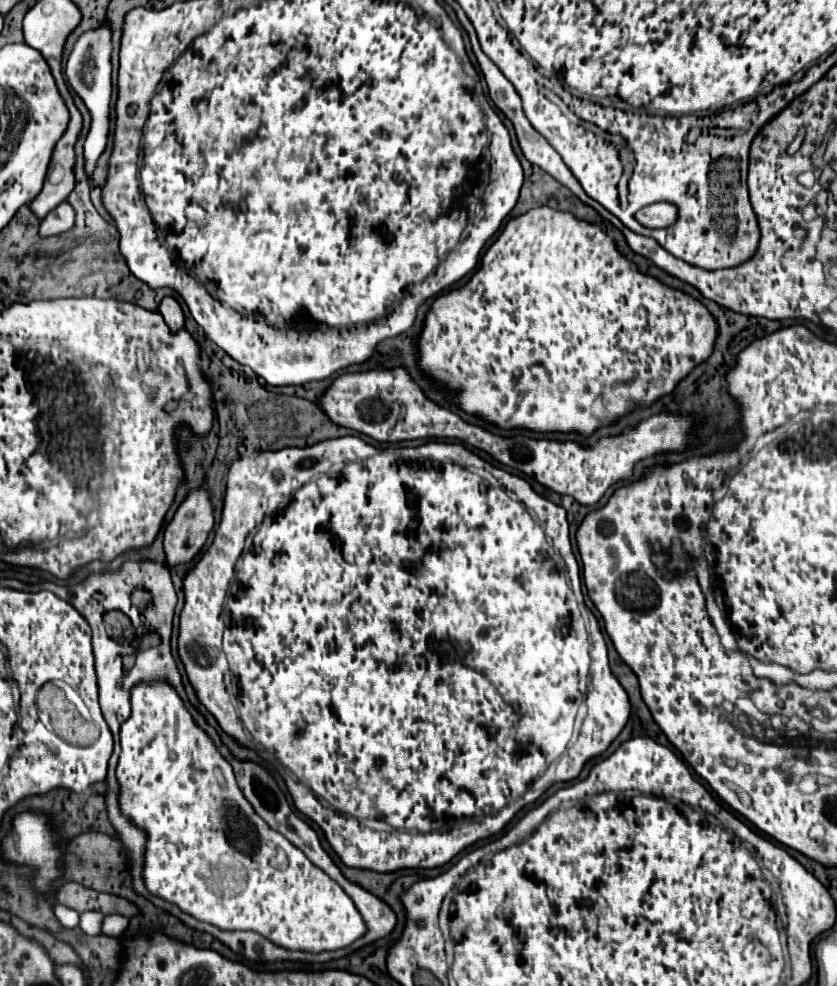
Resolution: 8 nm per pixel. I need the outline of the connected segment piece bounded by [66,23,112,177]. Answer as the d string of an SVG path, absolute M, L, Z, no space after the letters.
M104 23L98 29L86 31L74 45L74 51L68 59L66 65L66 75L70 85L74 87L74 91L84 99L86 107L92 113L92 127L90 133L86 137L84 143L84 157L86 157L86 173L88 177L92 175L98 157L102 155L106 141L108 141L108 105L110 105L110 75L112 75L112 65L110 65L110 53L112 53L112 45L110 45L110 29L108 23Z

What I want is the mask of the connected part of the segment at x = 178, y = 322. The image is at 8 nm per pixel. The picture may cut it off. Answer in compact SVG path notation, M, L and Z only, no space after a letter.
M164 297L158 311L162 313L166 325L172 331L178 331L178 329L184 327L184 313L182 313L182 309L180 309L180 305L178 305L178 301L174 297Z

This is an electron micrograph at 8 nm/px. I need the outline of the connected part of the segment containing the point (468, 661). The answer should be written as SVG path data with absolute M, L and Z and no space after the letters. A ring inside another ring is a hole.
M340 437L340 439L320 441L319 443L316 443L316 445L310 445L310 447L304 447L304 449L280 449L280 451L260 451L260 453L252 453L252 455L246 455L246 457L240 457L238 461L234 461L234 463L230 465L230 469L228 469L226 495L224 495L224 507L222 507L222 517L220 517L220 519L222 519L222 521L220 521L220 525L216 527L216 533L214 533L214 541L212 541L212 545L204 551L204 555L200 557L200 561L198 561L192 569L188 569L188 571L186 571L186 575L184 575L184 579L182 579L182 589L184 589L184 607L182 607L182 611L180 611L178 657L180 657L180 661L184 663L186 675L188 675L190 683L192 683L192 687L194 687L194 693L196 693L198 701L206 707L206 711L208 711L208 713L212 713L212 715L214 715L214 719L218 721L220 729L222 729L226 735L234 737L234 739L236 739L242 747L250 747L250 743L254 743L254 741L256 741L256 743L258 743L258 745L262 745L266 751L274 753L274 755L280 759L280 763L282 763L286 769L290 769L290 771L298 777L298 781L300 781L300 783L286 783L286 785L290 787L290 795L292 795L292 799L294 799L296 809L298 809L302 815L310 817L314 823L318 823L318 825L320 825L320 829L324 831L324 837L326 837L328 845L332 847L332 851L340 857L340 861L342 861L346 867L354 867L354 869L370 869L370 871L378 871L378 873L392 873L392 871L400 871L400 869L416 869L416 867L422 867L422 869L434 869L434 867L442 867L442 865L446 865L446 863L448 863L452 857L456 857L456 855L458 855L464 847L468 847L468 845L472 845L472 843L476 843L476 841L480 841L480 839L492 837L492 835L496 835L498 831L502 831L502 829L506 827L506 823L508 823L508 821L510 821L510 819L512 819L518 811L537 801L538 779L546 773L548 765L550 765L552 761L556 761L556 759L558 759L558 757L566 751L568 741L570 741L570 737L572 737L572 727L574 727L574 717L576 717L578 705L582 703L582 699L584 699L584 695L586 695L586 687L588 687L588 669L590 669L590 682L586 696L588 712L586 719L584 719L584 723L582 723L582 729L580 729L580 737L578 737L578 739L576 739L576 743L570 747L570 751L566 751L566 755L562 755L562 759L558 761L558 767L556 767L556 781L560 781L560 783L562 783L562 781L572 781L572 779L576 779L576 777L580 775L582 767L584 767L590 759L594 759L594 757L602 755L602 753L610 747L610 743L618 737L618 733L624 729L624 725L626 725L626 721L628 721L628 715L630 715L630 701L628 701L628 695L626 695L624 687L618 683L618 679L616 679L616 677L612 675L612 671L610 671L610 665L608 665L608 653L606 653L606 643L604 643L604 637L602 637L602 633L600 633L598 621L594 619L594 615L590 615L590 617L588 617L588 619L590 619L590 623L588 623L590 643L588 643L588 633L586 633L586 627L584 627L584 619L582 619L582 613L580 613L580 609L578 609L579 603L581 611L590 611L584 604L584 598L581 590L582 584L580 580L580 567L578 567L576 557L574 557L574 553L572 553L572 545L570 545L570 537L568 537L566 511L564 511L562 507L554 505L552 501L548 501L548 499L540 497L540 495L538 495L538 493L530 487L530 483L526 483L524 479L520 479L520 477L516 477L516 475L510 475L509 472L498 467L494 467L490 465L490 463L486 463L486 461L482 461L478 455L474 455L474 452L467 449L463 444L459 442L450 443L444 441L431 441L418 447L381 449L368 443L364 443L364 441L362 441L362 439L358 439L358 437ZM468 467L476 467L476 469L486 469L486 471L490 471L493 475L491 477L491 481L486 481L486 479L484 479L484 477L480 477L478 473L468 471ZM510 491L516 495L516 499L510 499ZM522 503L524 503L530 511L534 511L534 513L536 513L536 517L540 517L540 525L542 525L542 527L538 527L538 525L534 523L532 515L526 511L526 507L522 507ZM254 529L256 529L256 533L254 533L254 537L252 537L252 549L250 549L250 551L246 551L246 553L242 555L242 551L244 551L244 541L246 541L248 533L250 533L250 531L254 531ZM558 551L560 551L560 555L566 559L566 569L570 571L570 579L573 579L572 587L574 593L570 591L570 587L568 587L568 583L566 583L564 559L558 555ZM238 555L242 555L242 565L240 565L238 569L234 569L234 567L236 567L236 559L238 559ZM226 587L230 587L230 595L226 595L226 607L230 609L230 619L228 619L228 623L226 623L226 631L224 631L224 635L220 635L220 631L218 631L218 619L220 619L220 613L222 613L222 605L224 605L224 589L226 589ZM226 659L228 659L228 663L230 663L230 673L236 677L236 683L238 683L238 689L240 689L240 707L238 707L238 713L236 713L234 705L230 703L230 695L228 695L226 685L224 685L224 675L226 675L226 671L228 671L228 663L226 663ZM358 819L378 819L378 821L388 823L392 829L402 829L402 831L392 831L392 833L382 831L382 833L380 833L380 831L374 831L374 829L360 827Z

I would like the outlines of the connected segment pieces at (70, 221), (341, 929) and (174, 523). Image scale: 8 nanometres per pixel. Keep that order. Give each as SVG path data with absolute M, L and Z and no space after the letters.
M62 201L54 211L50 211L42 223L40 223L40 235L50 237L50 235L60 235L74 225L74 209L68 201Z
M140 683L132 689L132 717L120 729L120 743L122 743L122 753L120 753L120 761L118 761L118 769L116 769L116 777L122 787L120 807L140 829L144 829L148 833L144 881L146 881L146 887L150 893L154 893L170 903L176 903L182 911L190 913L192 917L196 917L200 921L214 923L216 927L226 929L226 931L258 931L266 939L270 939L276 945L286 947L286 949L300 949L300 951L314 951L314 953L334 951L334 949L342 949L342 947L354 943L358 937L362 937L366 933L366 925L364 925L358 909L354 907L350 897L342 891L342 887L336 881L332 881L322 869L312 865L298 847L294 847L288 839L282 839L282 835L278 831L272 831L262 819L258 819L252 805L244 799L242 791L238 789L230 763L216 751L212 739L192 721L182 699L176 695L176 691L168 683Z
M204 483L200 489L190 491L186 501L178 507L174 519L164 529L166 531L164 549L168 565L190 561L206 543L212 525L214 525L212 505Z

